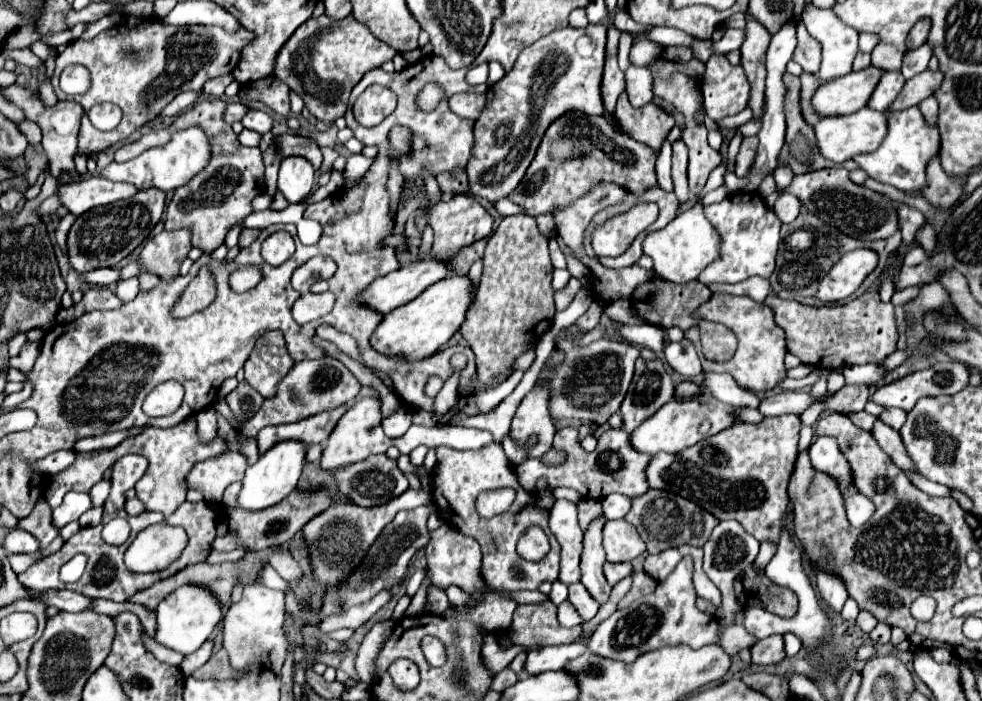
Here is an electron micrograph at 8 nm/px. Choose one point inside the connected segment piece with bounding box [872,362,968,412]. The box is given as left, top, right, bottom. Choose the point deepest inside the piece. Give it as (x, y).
(944, 377)

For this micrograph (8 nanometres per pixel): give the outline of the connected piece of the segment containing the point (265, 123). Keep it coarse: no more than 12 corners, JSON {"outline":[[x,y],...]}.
{"outline":[[250,110],[242,118],[244,128],[266,134],[274,120],[266,112]]}

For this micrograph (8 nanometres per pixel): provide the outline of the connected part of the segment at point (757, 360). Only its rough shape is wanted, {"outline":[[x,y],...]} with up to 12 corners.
{"outline":[[712,294],[696,318],[734,330],[738,350],[704,370],[766,394],[784,378],[774,312],[748,296]]}

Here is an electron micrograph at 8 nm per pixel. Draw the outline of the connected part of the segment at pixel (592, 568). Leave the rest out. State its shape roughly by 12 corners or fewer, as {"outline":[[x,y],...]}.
{"outline":[[604,518],[584,534],[580,582],[598,604],[610,586],[602,572]]}

